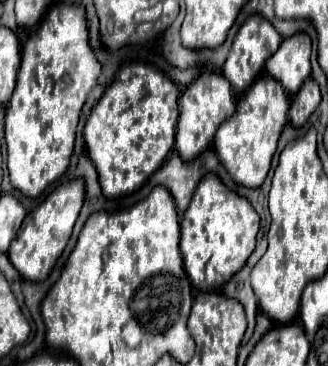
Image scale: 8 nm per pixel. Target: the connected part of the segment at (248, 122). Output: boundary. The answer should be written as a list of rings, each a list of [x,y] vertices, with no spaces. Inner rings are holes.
[[[264,74],[240,96],[236,114],[218,128],[214,150],[236,184],[242,184],[246,188],[262,186],[278,146],[280,132],[288,124],[288,106],[290,96],[284,92],[280,82]]]

